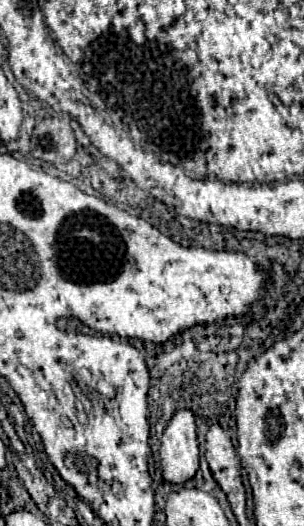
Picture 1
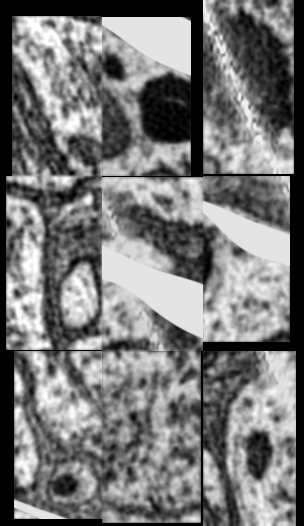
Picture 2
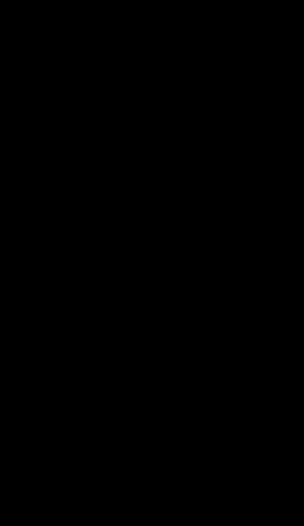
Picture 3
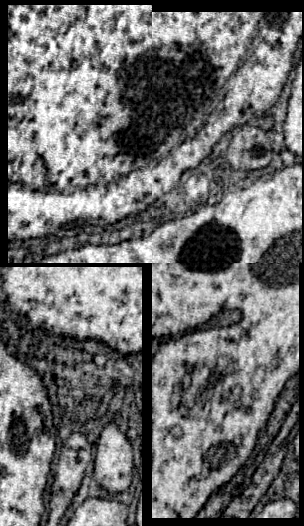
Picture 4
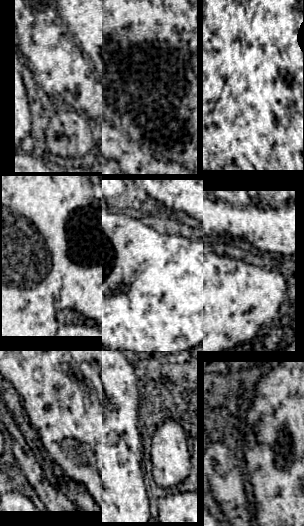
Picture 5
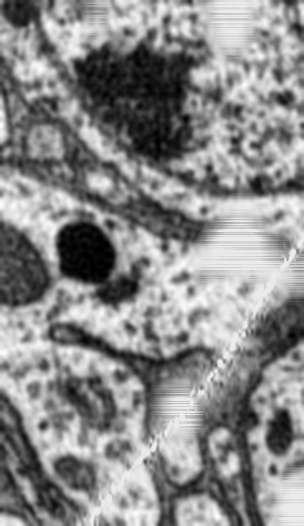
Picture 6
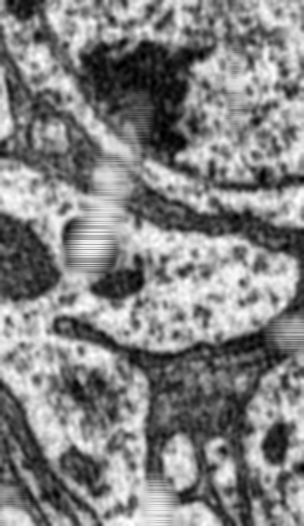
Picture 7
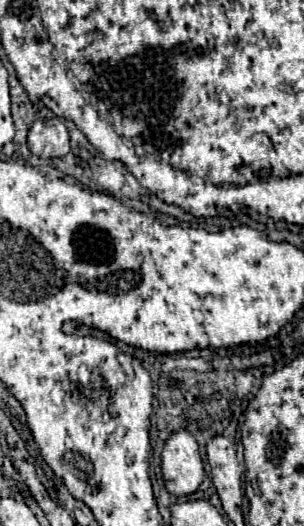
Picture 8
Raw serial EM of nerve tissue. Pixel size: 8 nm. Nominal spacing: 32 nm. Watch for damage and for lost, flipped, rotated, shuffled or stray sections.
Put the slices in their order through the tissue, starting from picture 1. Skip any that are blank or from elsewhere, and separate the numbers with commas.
1, 2, 4, 5, 6, 7, 8

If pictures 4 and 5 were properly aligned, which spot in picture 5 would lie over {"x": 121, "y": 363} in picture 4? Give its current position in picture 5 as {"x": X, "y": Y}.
{"x": 158, "y": 357}

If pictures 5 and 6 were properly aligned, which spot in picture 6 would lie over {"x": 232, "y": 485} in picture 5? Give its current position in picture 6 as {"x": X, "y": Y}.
{"x": 233, "y": 465}

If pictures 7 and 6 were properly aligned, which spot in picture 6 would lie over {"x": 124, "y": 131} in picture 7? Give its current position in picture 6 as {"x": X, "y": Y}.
{"x": 119, "y": 138}

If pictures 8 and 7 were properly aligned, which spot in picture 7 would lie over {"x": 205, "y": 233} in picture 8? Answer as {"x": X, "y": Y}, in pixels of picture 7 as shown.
{"x": 208, "y": 232}

